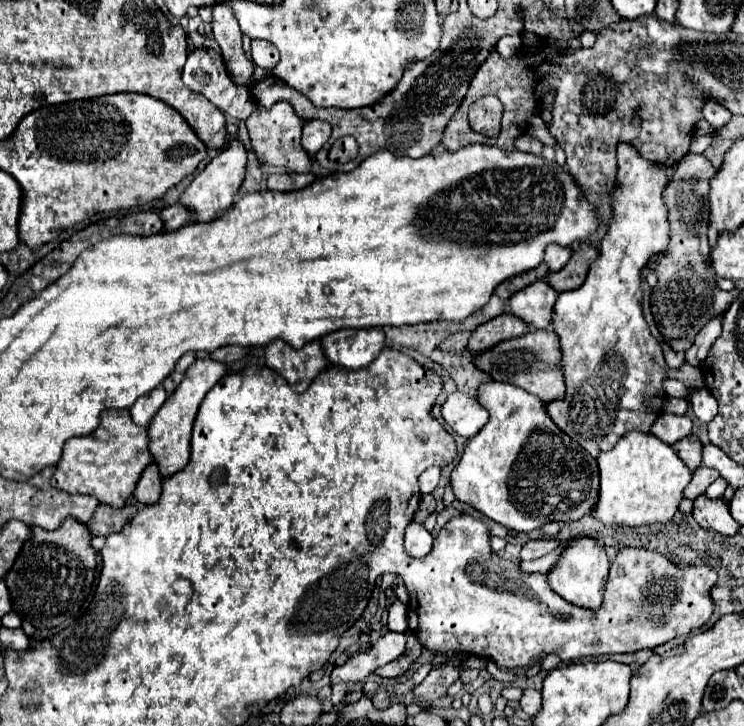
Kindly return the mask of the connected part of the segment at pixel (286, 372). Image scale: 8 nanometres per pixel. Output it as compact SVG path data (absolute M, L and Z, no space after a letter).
M272 341L264 351L266 365L282 375L296 393L304 393L312 379L326 367L320 341L304 345L304 349L292 349L284 341Z

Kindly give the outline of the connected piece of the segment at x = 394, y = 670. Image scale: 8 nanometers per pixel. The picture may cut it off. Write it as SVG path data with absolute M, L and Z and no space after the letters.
M398 657L392 663L376 669L376 675L380 675L380 677L400 677L410 669L410 665L412 665L412 661L408 657Z

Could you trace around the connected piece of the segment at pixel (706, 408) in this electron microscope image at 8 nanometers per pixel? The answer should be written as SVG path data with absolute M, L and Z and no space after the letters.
M702 389L700 393L696 393L696 397L692 397L690 403L692 403L694 415L696 415L700 421L704 421L704 423L712 421L714 415L718 413L718 403L716 403L716 399L714 399L706 389Z

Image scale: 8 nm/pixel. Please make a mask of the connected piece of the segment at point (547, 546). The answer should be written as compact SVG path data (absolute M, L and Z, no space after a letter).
M536 539L536 541L526 541L522 551L520 551L520 559L522 561L530 561L530 559L538 559L544 557L546 553L554 551L558 547L556 539Z

